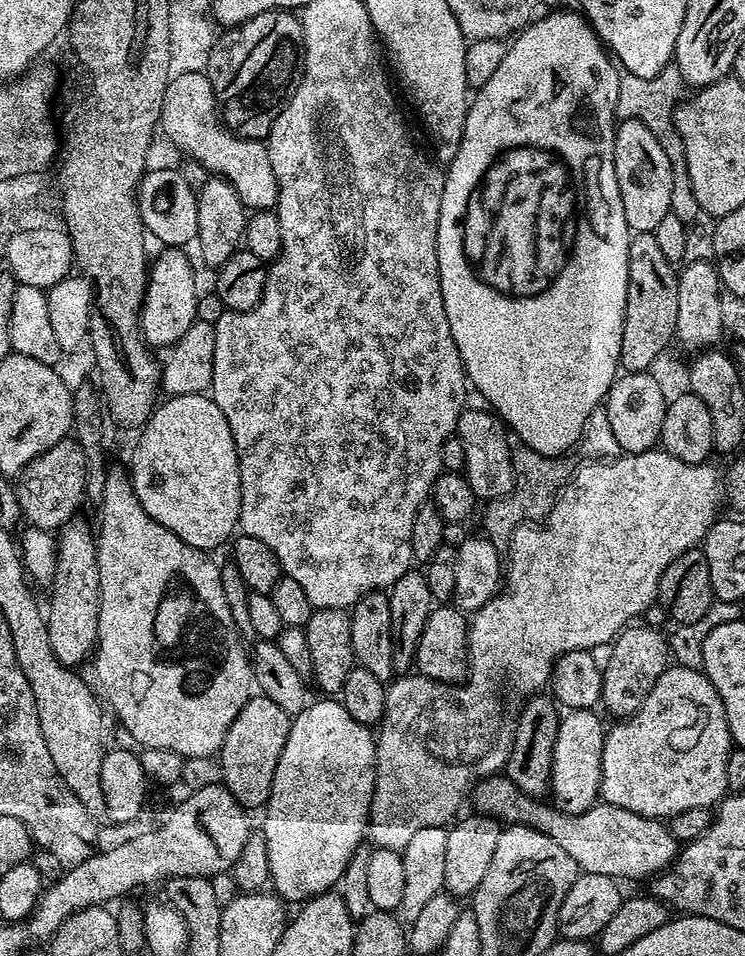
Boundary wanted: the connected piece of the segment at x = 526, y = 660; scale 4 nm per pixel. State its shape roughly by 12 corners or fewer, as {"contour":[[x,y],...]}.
{"contour":[[581,463],[470,616],[404,674],[367,835],[403,850],[507,765],[556,659],[611,645],[703,545],[722,472]]}

